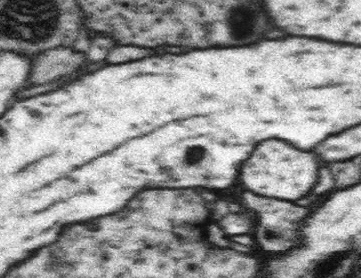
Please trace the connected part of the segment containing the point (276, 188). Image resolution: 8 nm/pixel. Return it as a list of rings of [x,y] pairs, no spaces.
[[[273,139],[273,141],[263,141],[255,147],[251,157],[243,163],[239,179],[245,189],[257,195],[295,201],[305,197],[313,189],[307,185],[317,183],[317,175],[319,175],[319,161],[313,153],[299,151],[295,147],[289,147],[289,143],[281,143],[279,139]]]

